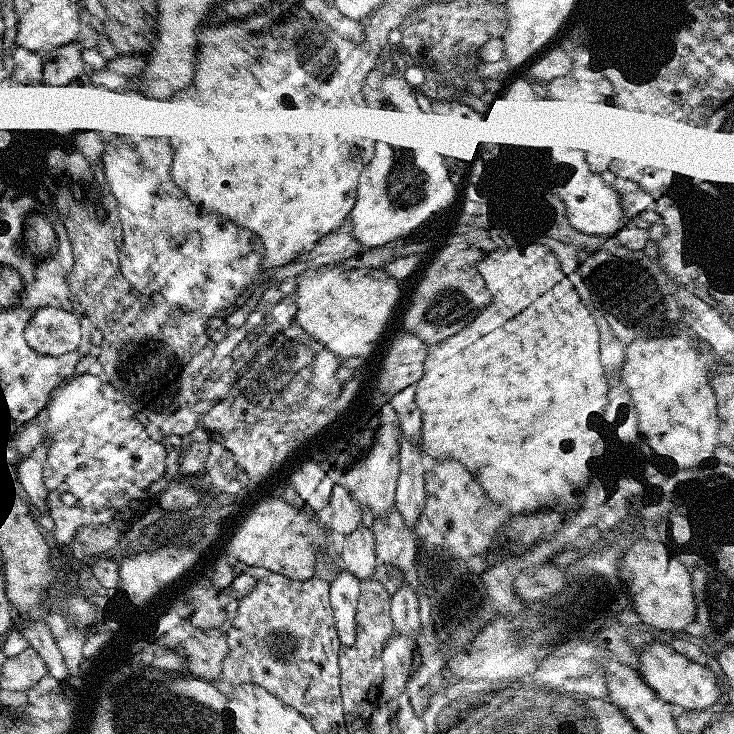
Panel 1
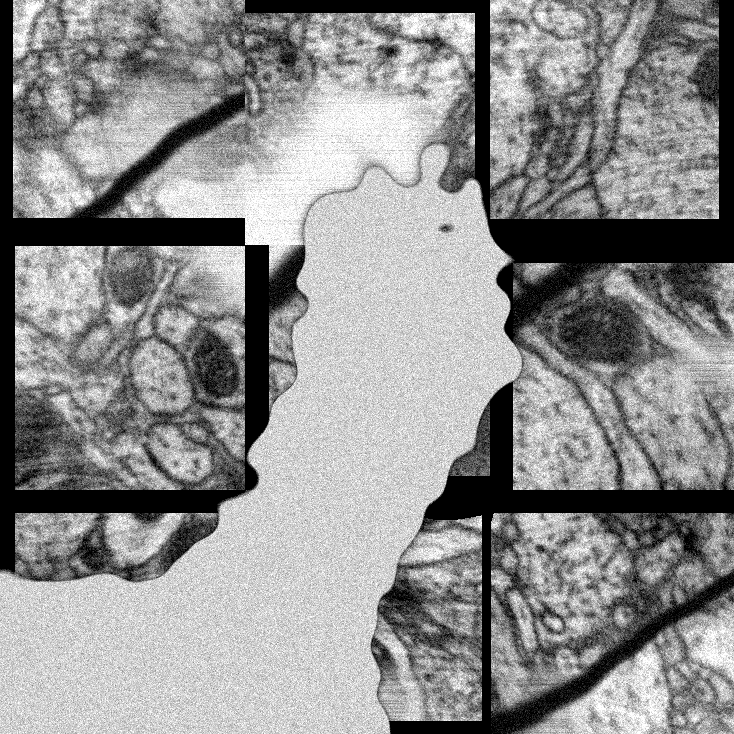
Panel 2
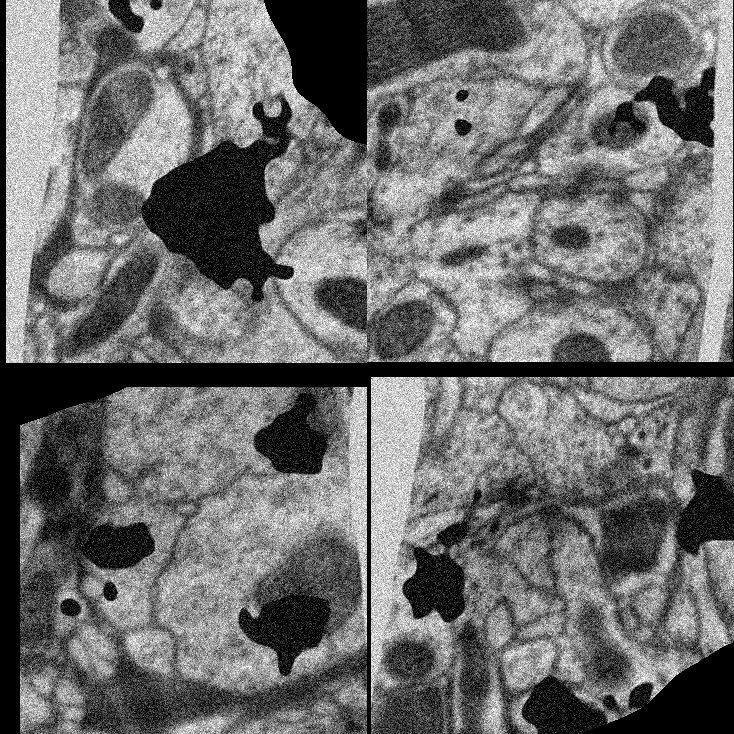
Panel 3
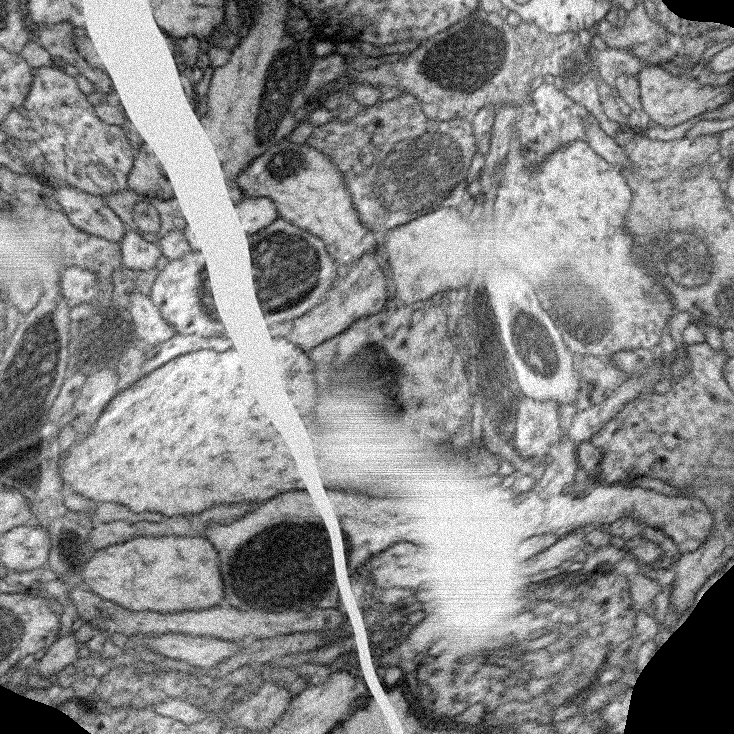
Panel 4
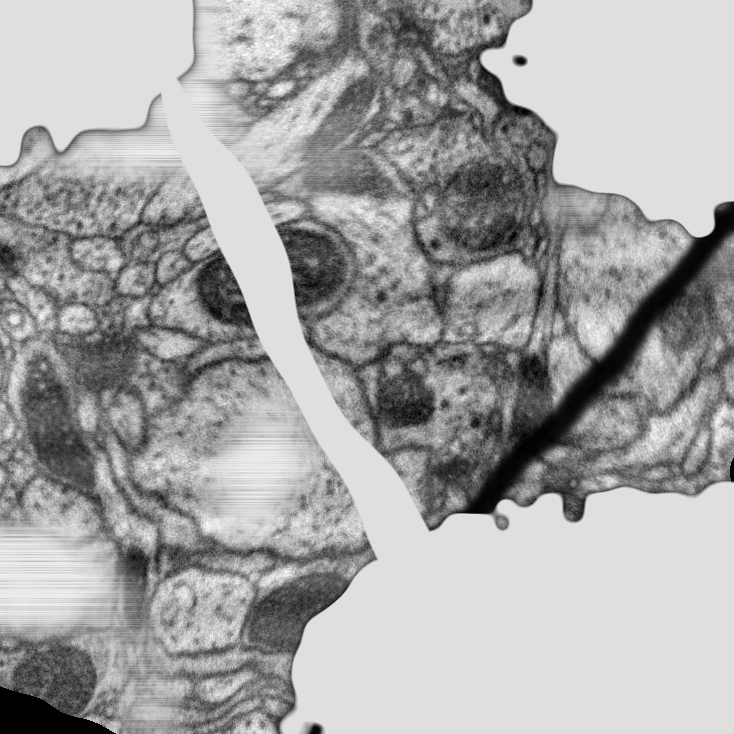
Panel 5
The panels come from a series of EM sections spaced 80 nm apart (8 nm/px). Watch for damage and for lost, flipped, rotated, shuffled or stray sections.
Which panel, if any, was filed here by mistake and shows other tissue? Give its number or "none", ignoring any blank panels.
3

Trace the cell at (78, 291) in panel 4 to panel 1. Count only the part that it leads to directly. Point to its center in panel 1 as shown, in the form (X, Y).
(405, 611)

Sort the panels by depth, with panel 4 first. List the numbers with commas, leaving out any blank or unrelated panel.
4, 5, 1, 2

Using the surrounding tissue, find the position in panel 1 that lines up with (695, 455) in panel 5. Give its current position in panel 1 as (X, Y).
(381, 30)

